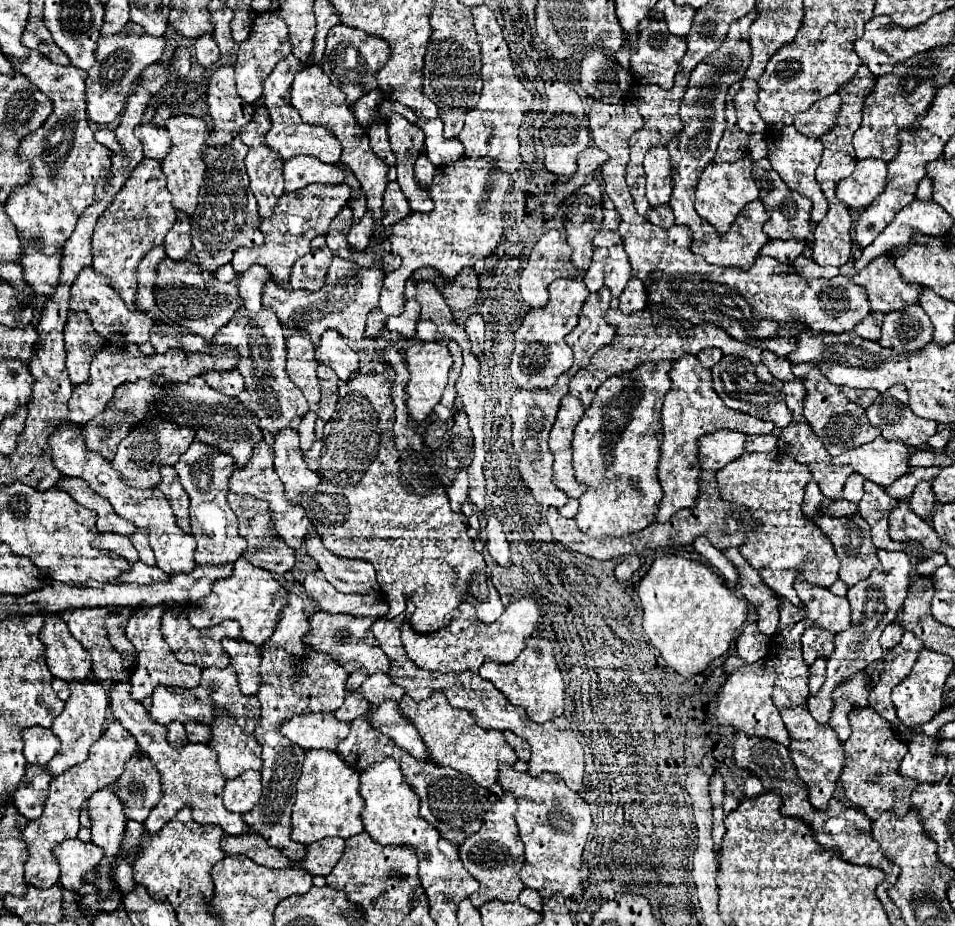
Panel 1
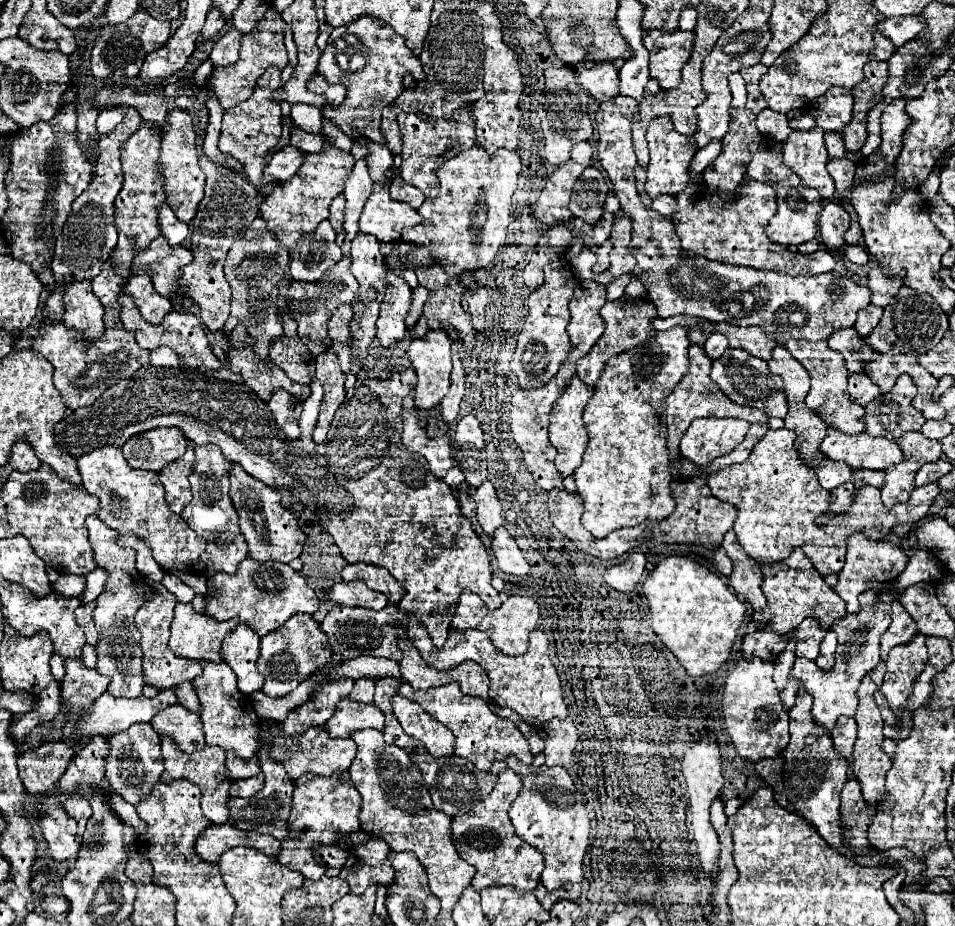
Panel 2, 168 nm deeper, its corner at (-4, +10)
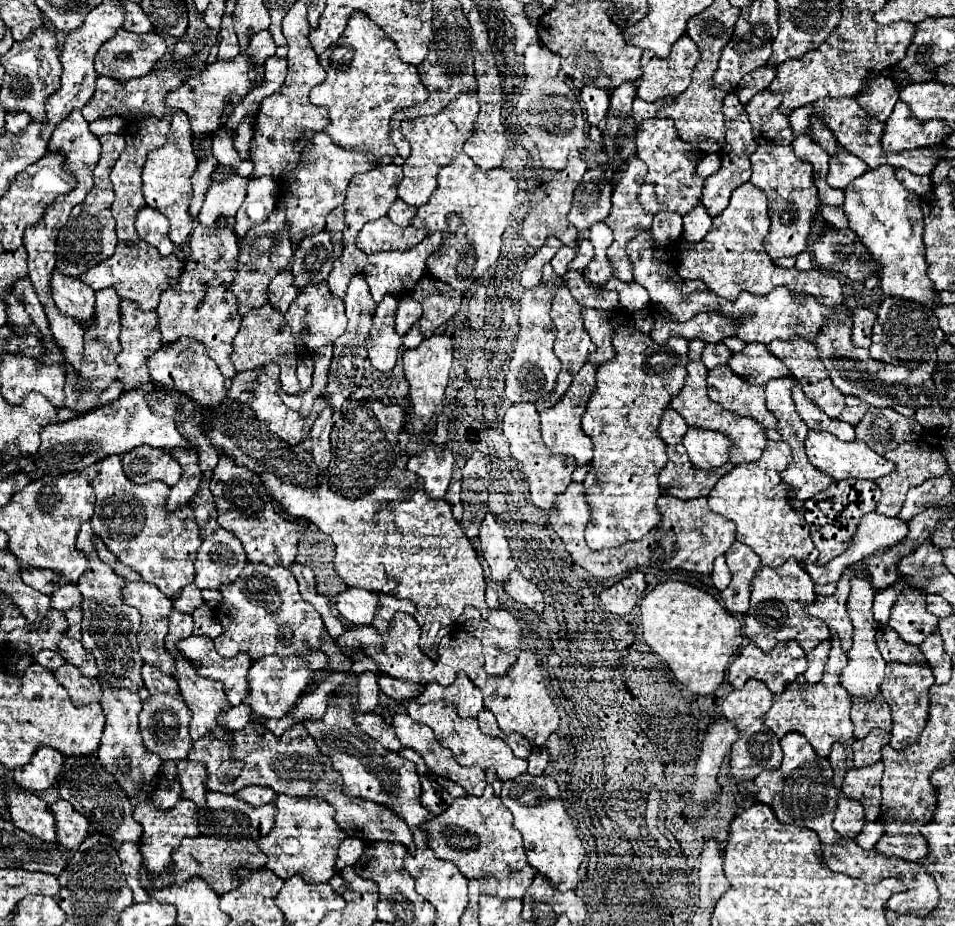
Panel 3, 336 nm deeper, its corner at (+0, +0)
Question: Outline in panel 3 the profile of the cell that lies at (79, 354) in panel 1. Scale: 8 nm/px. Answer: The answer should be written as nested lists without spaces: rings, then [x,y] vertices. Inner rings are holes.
[[[55,272],[51,278],[51,296],[65,316],[75,318],[77,322],[87,322],[93,318],[95,290],[85,286],[85,282],[79,282],[79,278]]]

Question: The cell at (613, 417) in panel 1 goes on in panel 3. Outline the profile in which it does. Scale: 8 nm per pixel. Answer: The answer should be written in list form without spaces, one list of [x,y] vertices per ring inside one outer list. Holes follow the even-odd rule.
[[[631,320],[615,328],[613,346],[617,354],[613,360],[609,360],[597,370],[597,386],[593,396],[589,398],[581,422],[583,432],[593,442],[593,460],[589,464],[591,470],[583,480],[583,488],[587,492],[587,502],[591,508],[591,522],[585,528],[585,542],[591,550],[613,548],[629,540],[639,540],[649,530],[653,530],[653,526],[657,526],[657,522],[661,520],[655,502],[661,496],[659,472],[665,468],[667,462],[667,452],[665,452],[667,444],[659,438],[657,430],[671,398],[677,396],[679,390],[683,388],[683,380],[687,376],[685,364],[689,362],[687,344],[689,342],[679,336],[671,338],[665,344],[657,344],[645,334],[641,334]]]

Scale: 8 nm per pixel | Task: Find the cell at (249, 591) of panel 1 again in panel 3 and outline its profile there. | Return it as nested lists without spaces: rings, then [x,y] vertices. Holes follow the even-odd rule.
[[[247,564],[245,580],[237,578],[235,582],[221,586],[219,592],[223,602],[215,606],[215,614],[223,626],[223,634],[213,642],[221,656],[231,658],[239,652],[245,652],[253,660],[259,660],[267,654],[305,654],[305,644],[315,650],[321,648],[323,620],[317,610],[299,596],[297,580],[287,568]]]

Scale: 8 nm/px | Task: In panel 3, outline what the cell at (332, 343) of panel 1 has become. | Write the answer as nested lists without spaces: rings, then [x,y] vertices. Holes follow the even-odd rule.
[[[319,282],[315,286],[305,286],[305,290],[299,292],[299,296],[295,298],[295,302],[291,304],[289,312],[285,314],[285,320],[287,324],[291,326],[291,332],[293,336],[297,332],[301,332],[301,328],[309,328],[309,334],[305,336],[305,344],[309,348],[321,348],[325,344],[333,344],[343,332],[345,332],[345,326],[347,326],[347,318],[345,318],[345,306],[343,306],[343,300],[333,296],[329,292],[329,286],[325,282]]]

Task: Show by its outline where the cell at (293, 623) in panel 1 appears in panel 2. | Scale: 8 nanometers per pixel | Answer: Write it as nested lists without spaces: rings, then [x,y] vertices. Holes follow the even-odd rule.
[[[297,614],[293,616],[293,620],[287,620],[285,628],[261,638],[261,652],[257,660],[257,670],[265,676],[265,684],[261,690],[271,698],[283,698],[305,678],[309,678],[317,668],[323,668],[331,660],[331,656],[333,650],[327,642],[327,636],[325,632],[321,632],[313,616]]]

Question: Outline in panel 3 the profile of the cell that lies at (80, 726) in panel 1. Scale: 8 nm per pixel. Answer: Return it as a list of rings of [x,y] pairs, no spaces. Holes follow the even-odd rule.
[[[67,662],[61,668],[57,668],[53,674],[55,674],[57,682],[67,688],[75,706],[87,706],[87,704],[93,704],[93,702],[101,700],[103,688],[101,688],[99,680],[97,678],[85,678],[77,670],[77,666]]]

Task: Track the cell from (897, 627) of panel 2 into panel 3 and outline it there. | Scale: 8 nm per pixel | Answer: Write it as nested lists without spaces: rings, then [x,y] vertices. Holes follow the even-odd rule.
[[[881,626],[877,630],[877,646],[883,656],[883,660],[893,660],[893,662],[903,662],[903,664],[913,664],[913,662],[925,662],[923,652],[919,646],[907,644],[901,640],[897,632],[893,632],[889,626]]]

